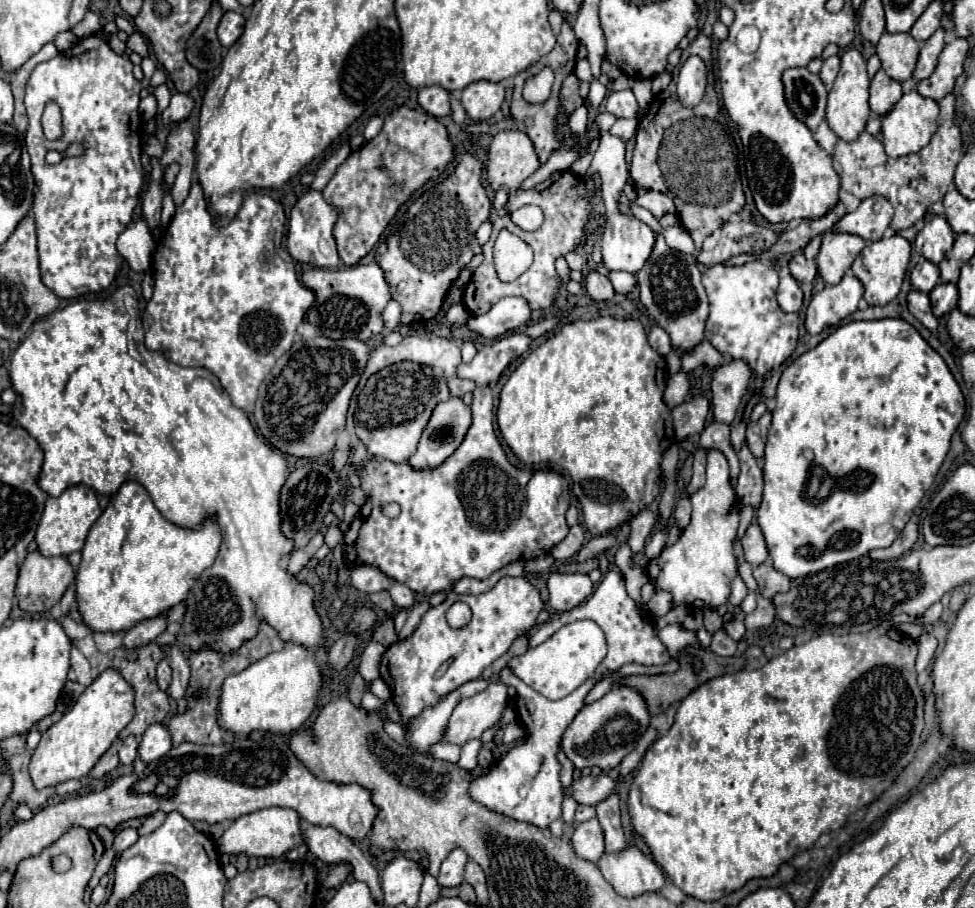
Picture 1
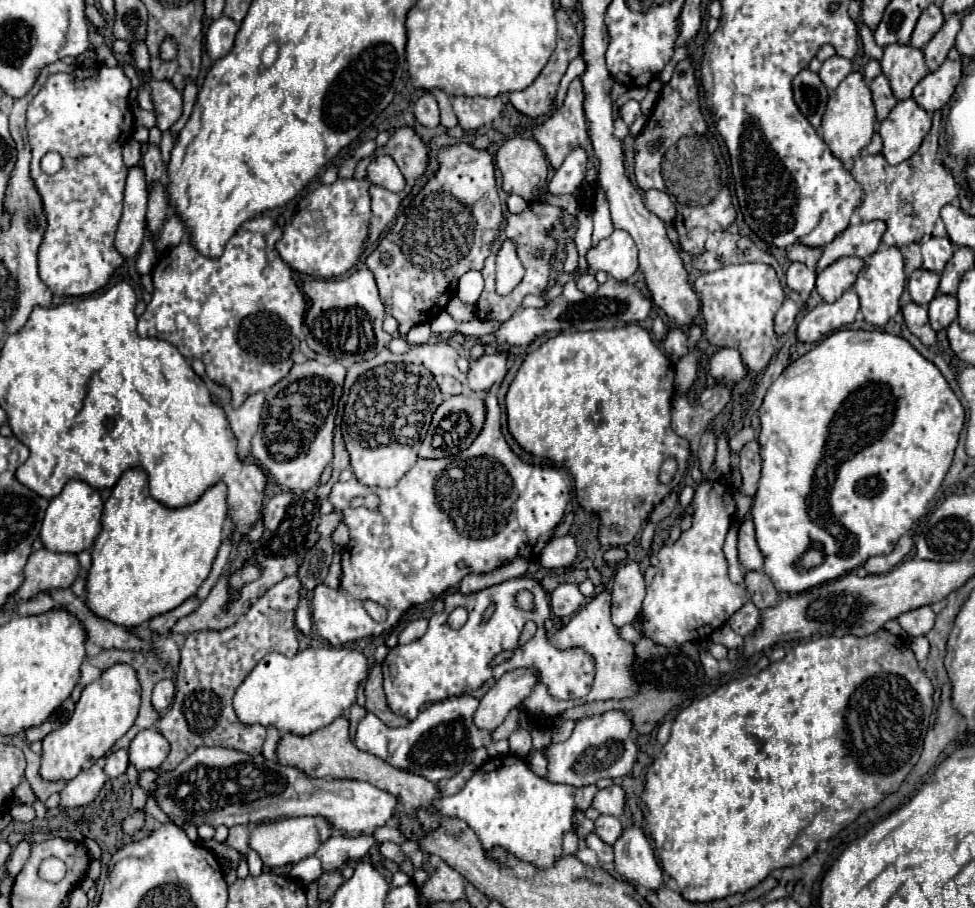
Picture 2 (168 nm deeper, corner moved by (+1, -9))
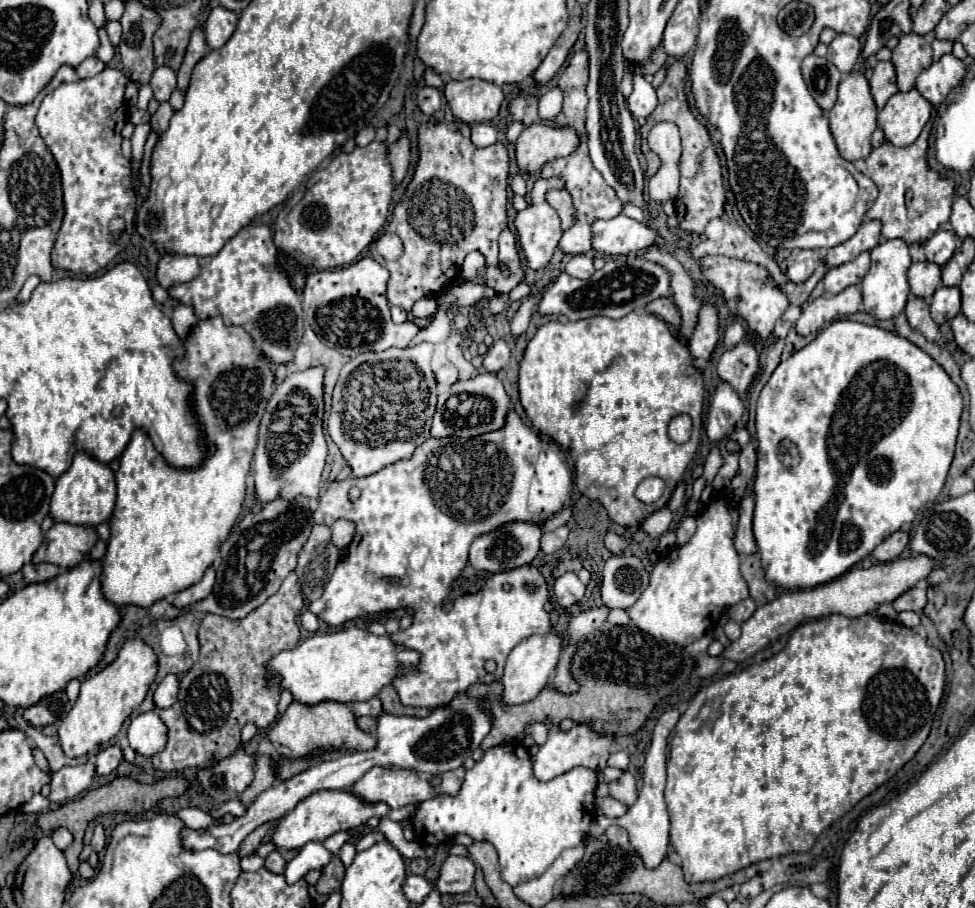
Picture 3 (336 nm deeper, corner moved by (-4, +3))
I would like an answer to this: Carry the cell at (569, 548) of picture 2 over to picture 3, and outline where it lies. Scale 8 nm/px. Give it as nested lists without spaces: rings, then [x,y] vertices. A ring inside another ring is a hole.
[[[559,526],[557,530],[553,532],[547,532],[541,536],[541,550],[545,554],[553,554],[555,550],[563,548],[565,540],[567,540],[567,534],[569,534],[569,528],[567,526]]]

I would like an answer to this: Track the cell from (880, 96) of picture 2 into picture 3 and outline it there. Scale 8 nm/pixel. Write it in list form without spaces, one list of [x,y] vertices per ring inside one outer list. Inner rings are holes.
[[[877,62],[877,66],[873,68],[873,76],[869,80],[871,84],[871,94],[875,98],[877,110],[881,110],[887,100],[897,94],[897,82],[895,82],[895,68],[891,62]]]

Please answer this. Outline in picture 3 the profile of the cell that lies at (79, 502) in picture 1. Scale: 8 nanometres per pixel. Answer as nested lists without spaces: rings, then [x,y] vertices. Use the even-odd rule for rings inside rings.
[[[77,452],[71,468],[65,474],[61,474],[55,482],[55,492],[51,498],[51,516],[55,518],[55,522],[67,520],[69,524],[97,526],[109,520],[109,516],[113,514],[115,494],[117,488],[115,488],[113,470],[107,464],[99,462],[97,458],[89,456],[87,452]]]

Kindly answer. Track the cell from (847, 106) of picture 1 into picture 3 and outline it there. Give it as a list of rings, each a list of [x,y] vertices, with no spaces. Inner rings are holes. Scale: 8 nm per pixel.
[[[851,72],[841,80],[837,102],[829,110],[829,124],[831,124],[831,134],[837,142],[839,154],[845,160],[855,162],[871,154],[871,134],[877,128],[877,108],[869,92],[869,82],[861,72]]]

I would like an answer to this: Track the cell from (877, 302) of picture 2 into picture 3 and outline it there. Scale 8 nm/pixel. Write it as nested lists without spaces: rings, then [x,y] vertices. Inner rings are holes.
[[[885,240],[871,250],[871,268],[861,282],[865,312],[877,320],[889,320],[903,312],[909,296],[907,270],[911,266],[911,256],[903,240]]]

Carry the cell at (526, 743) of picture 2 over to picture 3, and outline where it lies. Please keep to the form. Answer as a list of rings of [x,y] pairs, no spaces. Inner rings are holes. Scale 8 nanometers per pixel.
[[[535,722],[527,728],[527,734],[531,734],[539,746],[547,740],[547,732],[549,732],[549,728],[545,724],[539,724],[539,722]]]

